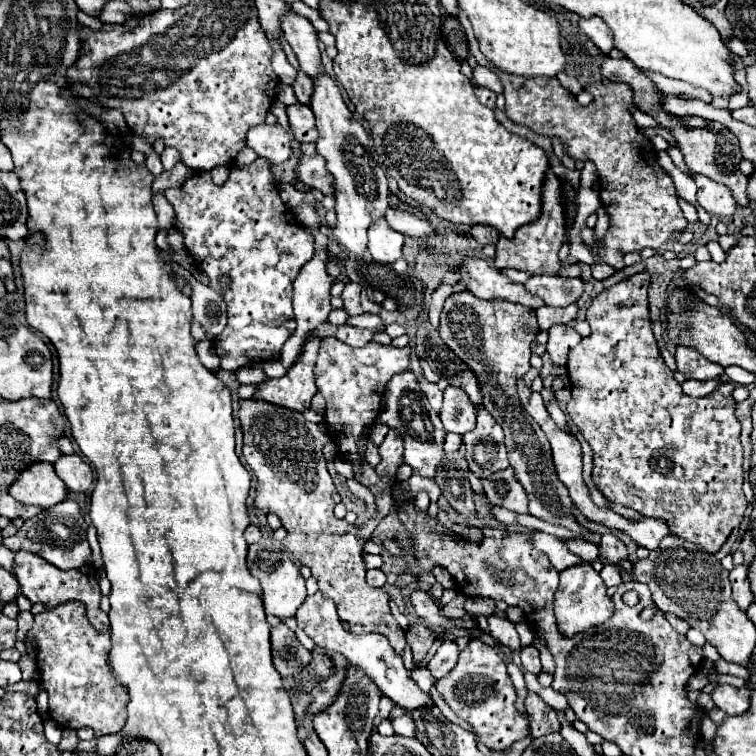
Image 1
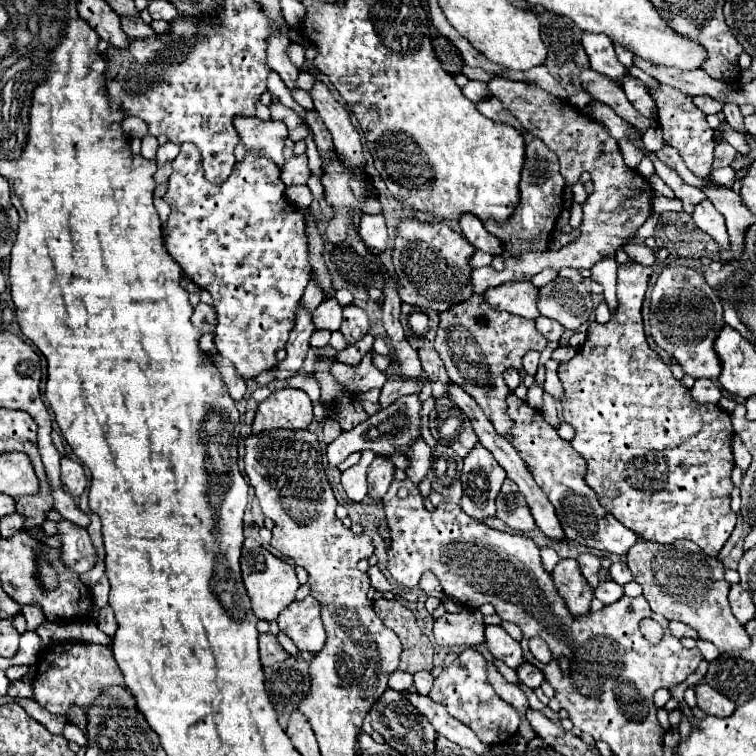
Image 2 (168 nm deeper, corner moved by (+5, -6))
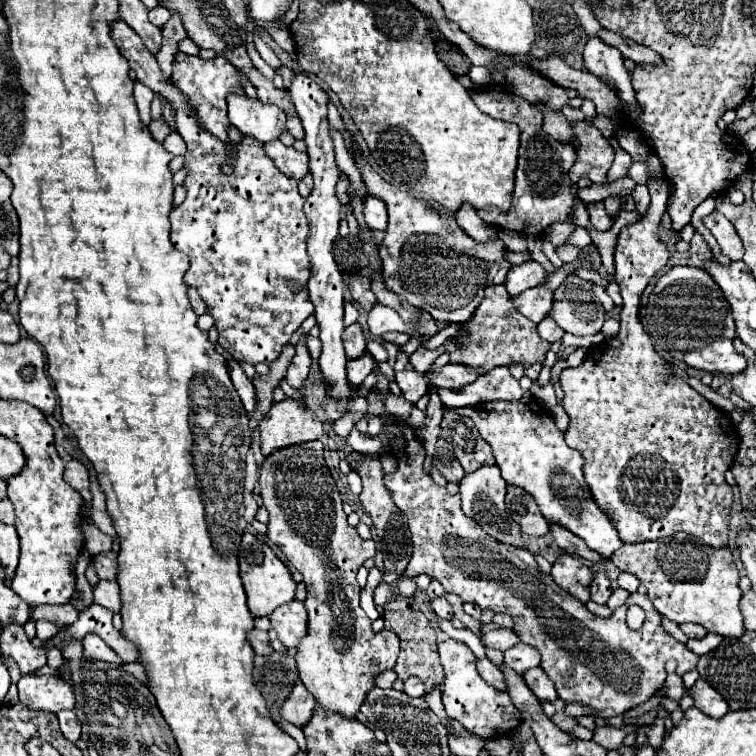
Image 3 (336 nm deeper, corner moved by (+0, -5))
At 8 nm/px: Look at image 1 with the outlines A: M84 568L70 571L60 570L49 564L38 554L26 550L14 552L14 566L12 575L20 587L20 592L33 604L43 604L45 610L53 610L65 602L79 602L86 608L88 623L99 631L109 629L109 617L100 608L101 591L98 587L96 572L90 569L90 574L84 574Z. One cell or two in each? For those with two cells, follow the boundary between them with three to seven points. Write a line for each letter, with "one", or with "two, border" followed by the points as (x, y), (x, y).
A: one

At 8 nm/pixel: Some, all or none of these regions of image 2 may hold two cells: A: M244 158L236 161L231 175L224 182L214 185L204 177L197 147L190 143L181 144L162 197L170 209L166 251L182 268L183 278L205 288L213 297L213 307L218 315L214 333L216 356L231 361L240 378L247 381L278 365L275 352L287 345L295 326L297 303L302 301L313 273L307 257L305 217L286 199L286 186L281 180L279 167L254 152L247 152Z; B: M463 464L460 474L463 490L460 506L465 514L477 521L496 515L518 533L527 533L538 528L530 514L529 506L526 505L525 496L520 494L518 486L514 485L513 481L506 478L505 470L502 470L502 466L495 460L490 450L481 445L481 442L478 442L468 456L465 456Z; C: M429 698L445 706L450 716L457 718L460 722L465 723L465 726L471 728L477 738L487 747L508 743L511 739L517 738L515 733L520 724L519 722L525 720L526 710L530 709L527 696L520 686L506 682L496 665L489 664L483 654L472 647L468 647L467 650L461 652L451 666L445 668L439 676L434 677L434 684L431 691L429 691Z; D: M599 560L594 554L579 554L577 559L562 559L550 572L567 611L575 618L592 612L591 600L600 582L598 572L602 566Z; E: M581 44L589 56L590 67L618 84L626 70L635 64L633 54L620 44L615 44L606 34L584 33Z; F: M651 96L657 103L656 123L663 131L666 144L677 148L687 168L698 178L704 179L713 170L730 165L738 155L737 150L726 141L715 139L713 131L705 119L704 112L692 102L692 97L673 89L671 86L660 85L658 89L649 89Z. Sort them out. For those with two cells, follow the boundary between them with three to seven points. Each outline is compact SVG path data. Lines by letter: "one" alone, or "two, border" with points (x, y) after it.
A: one
B: two, border (506, 479), (502, 482), (500, 490), (495, 497), (496, 514)
C: two, border (488, 663), (487, 678), (489, 683), (494, 691), (514, 709), (520, 719)
D: two, border (577, 559), (576, 561), (583, 577), (593, 589)
E: two, border (614, 43), (614, 52), (617, 59), (626, 69)
F: two, border (715, 139), (713, 141), (713, 159), (710, 171)

